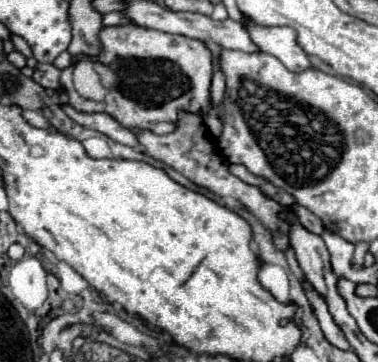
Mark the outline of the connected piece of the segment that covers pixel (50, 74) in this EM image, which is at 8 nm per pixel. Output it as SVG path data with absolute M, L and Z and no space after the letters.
M38 64L34 68L34 82L38 82L42 88L60 88L60 70L54 64Z

